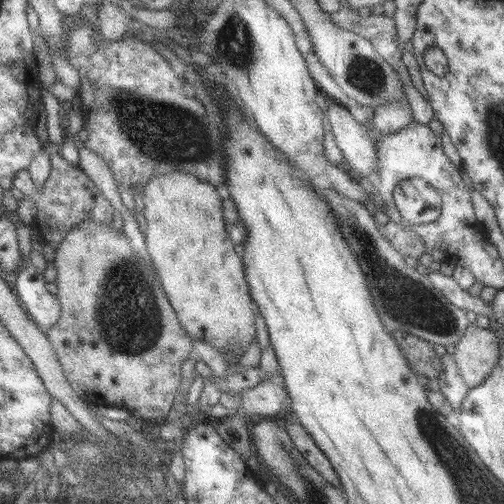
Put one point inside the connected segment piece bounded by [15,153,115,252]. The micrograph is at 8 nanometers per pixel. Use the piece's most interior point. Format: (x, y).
(70, 196)

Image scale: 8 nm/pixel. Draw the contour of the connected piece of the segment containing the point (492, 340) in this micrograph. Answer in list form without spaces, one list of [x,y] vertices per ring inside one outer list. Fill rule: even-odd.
[[[470,323],[462,339],[453,347],[456,364],[469,389],[482,384],[491,375],[500,358],[500,342],[490,328]]]

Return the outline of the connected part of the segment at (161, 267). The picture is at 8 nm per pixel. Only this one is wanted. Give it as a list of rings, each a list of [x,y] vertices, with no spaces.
[[[169,172],[168,174],[159,174],[153,176],[147,186],[142,188],[144,195],[144,218],[146,218],[146,231],[145,241],[147,242],[147,251],[151,256],[152,262],[154,262],[154,268],[162,280],[162,288],[165,291],[165,295],[170,300],[170,305],[176,312],[178,321],[184,328],[184,331],[189,335],[193,341],[206,341],[209,345],[212,345],[217,351],[224,355],[225,358],[230,357],[228,351],[236,350],[236,353],[246,353],[247,349],[252,343],[252,339],[257,337],[255,323],[256,316],[254,314],[252,306],[252,298],[250,297],[250,287],[246,283],[246,272],[244,267],[244,261],[240,255],[240,251],[237,245],[232,244],[232,241],[228,238],[226,232],[225,220],[222,212],[222,203],[218,193],[216,192],[216,186],[212,186],[207,182],[200,182],[193,174],[189,172]]]

